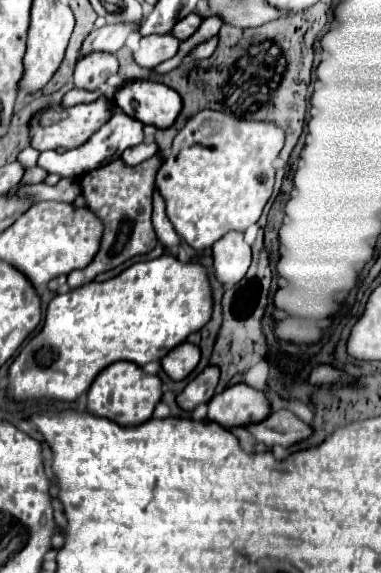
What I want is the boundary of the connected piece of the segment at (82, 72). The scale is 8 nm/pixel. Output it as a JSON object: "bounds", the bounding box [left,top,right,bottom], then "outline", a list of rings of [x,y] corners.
{"bounds":[74,54,118,90],"outline":[[[88,54],[76,62],[74,86],[84,90],[98,90],[116,72],[118,60],[112,54]]]}

